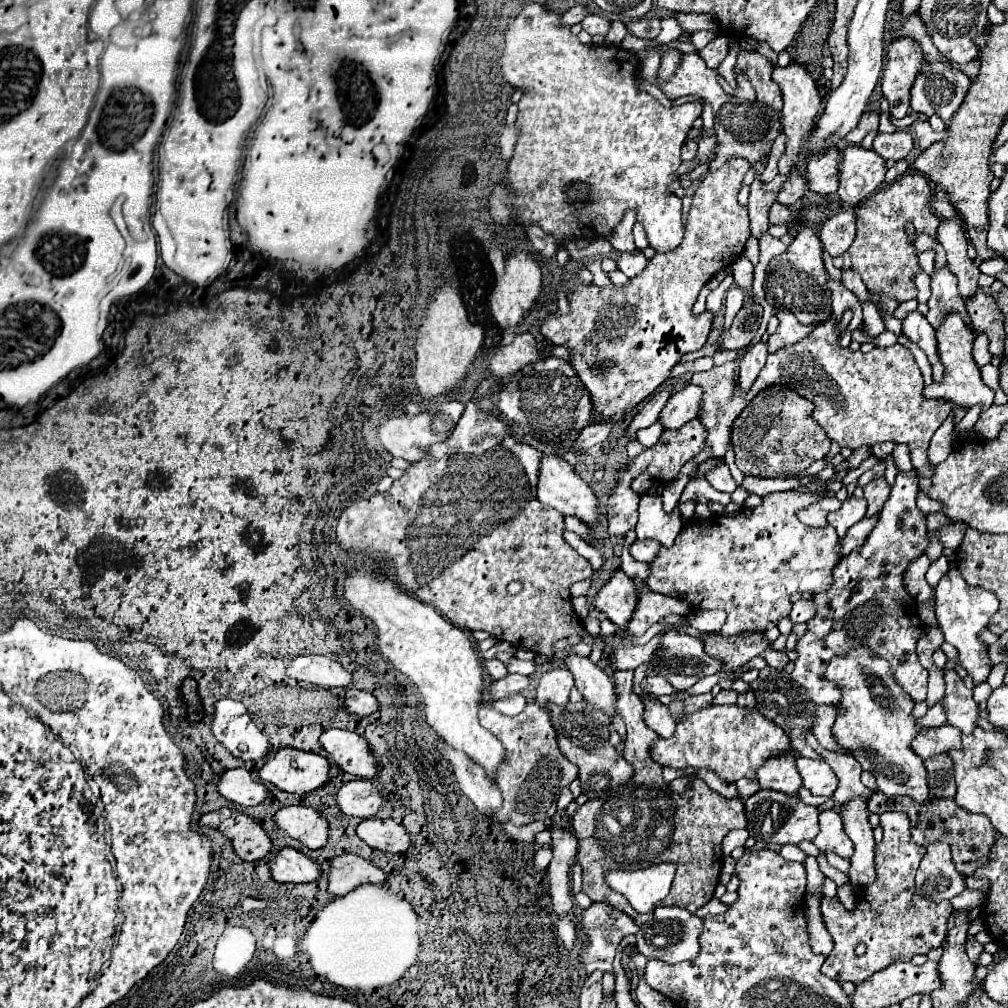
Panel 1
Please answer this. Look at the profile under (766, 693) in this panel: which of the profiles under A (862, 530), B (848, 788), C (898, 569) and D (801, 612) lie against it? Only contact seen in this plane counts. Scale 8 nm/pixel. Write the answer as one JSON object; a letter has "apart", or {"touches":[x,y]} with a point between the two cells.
{"A":"apart","B":{"touches":[812,746]},"C":{"touches":[803,689]},"D":"apart"}

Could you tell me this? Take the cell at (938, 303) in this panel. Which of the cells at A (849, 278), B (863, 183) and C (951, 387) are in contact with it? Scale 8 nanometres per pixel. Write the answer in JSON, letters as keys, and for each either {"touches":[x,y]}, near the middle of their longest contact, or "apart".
{"A":"apart","B":"apart","C":{"touches":[950,313]}}

